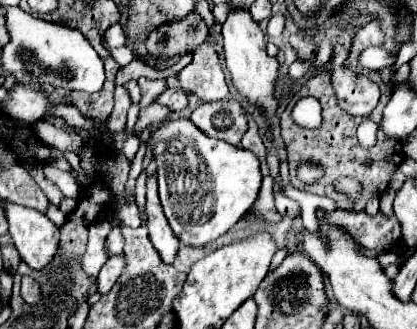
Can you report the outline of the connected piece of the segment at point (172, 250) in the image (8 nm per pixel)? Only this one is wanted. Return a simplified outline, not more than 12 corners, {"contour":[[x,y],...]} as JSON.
{"contour":[[147,179],[147,229],[159,257],[173,265],[179,239],[171,231],[157,195]]}

